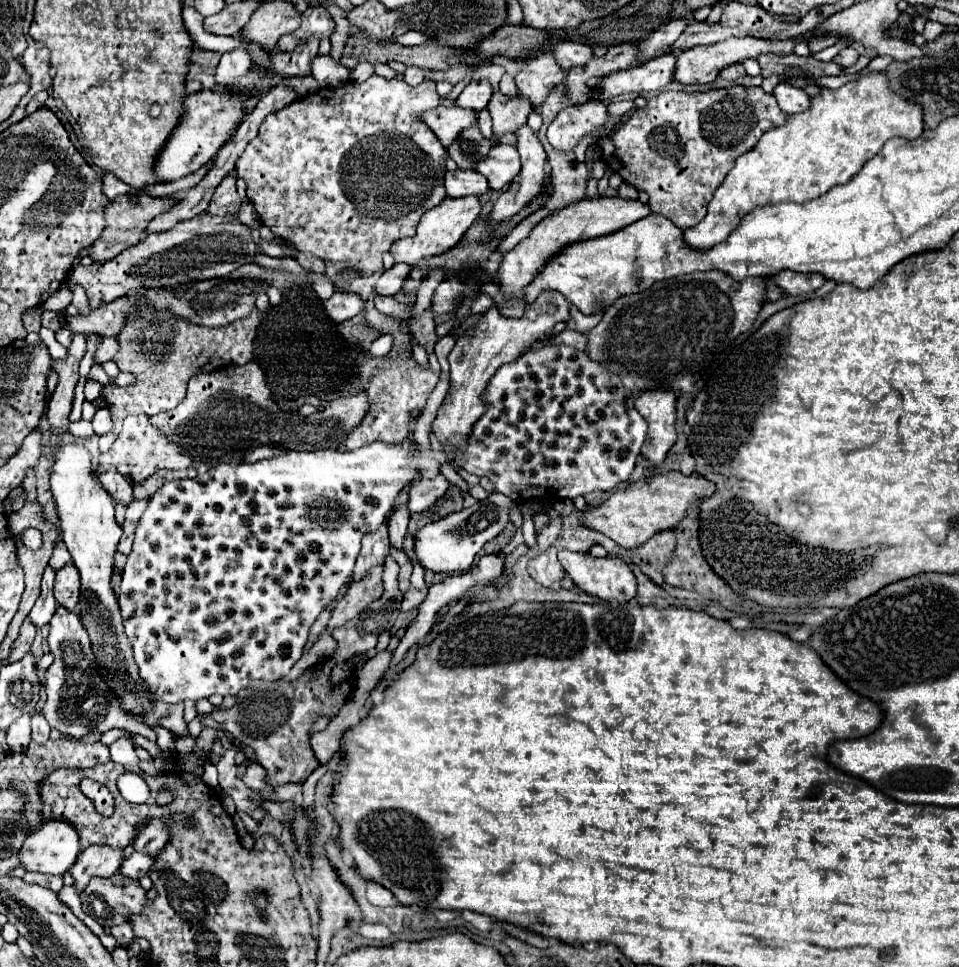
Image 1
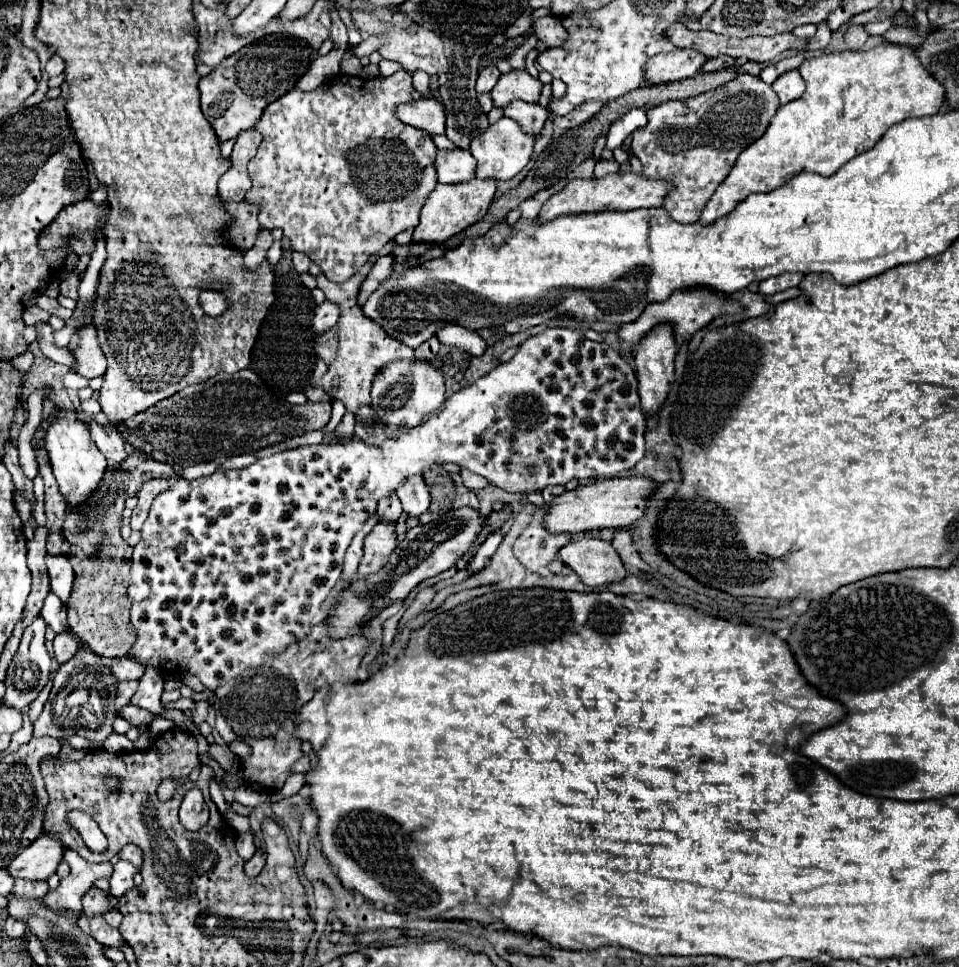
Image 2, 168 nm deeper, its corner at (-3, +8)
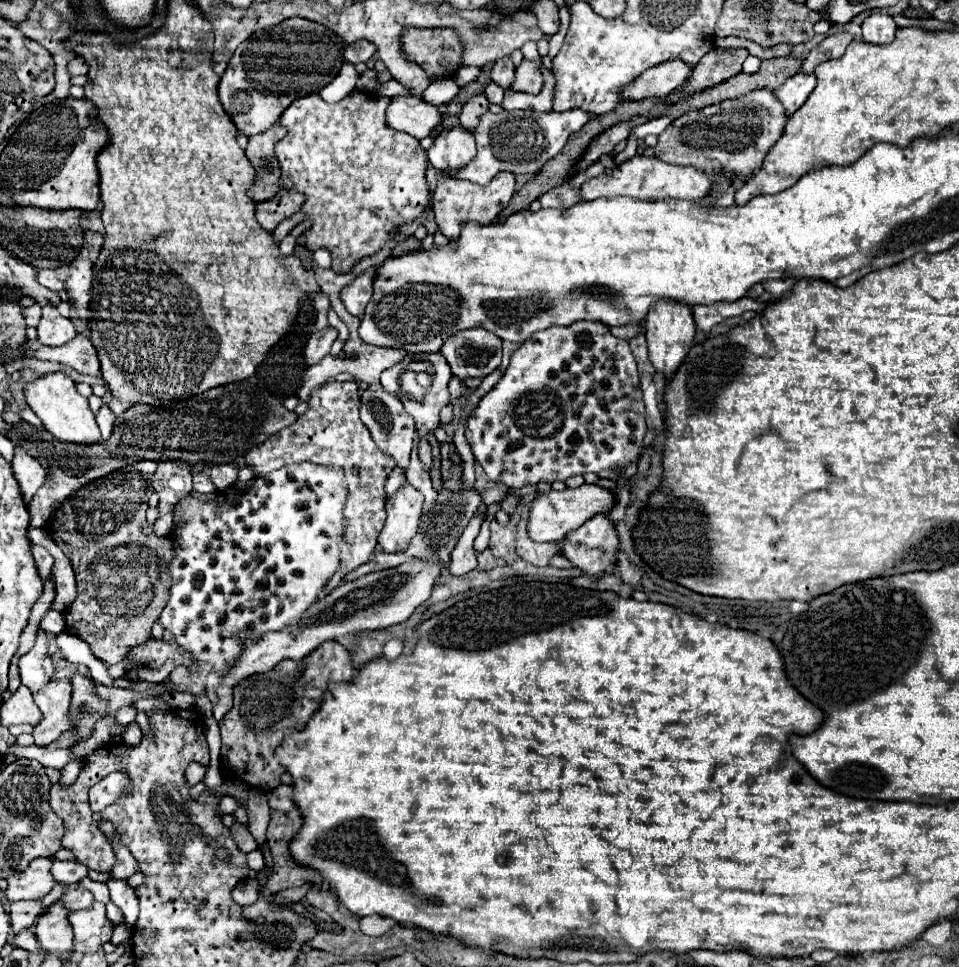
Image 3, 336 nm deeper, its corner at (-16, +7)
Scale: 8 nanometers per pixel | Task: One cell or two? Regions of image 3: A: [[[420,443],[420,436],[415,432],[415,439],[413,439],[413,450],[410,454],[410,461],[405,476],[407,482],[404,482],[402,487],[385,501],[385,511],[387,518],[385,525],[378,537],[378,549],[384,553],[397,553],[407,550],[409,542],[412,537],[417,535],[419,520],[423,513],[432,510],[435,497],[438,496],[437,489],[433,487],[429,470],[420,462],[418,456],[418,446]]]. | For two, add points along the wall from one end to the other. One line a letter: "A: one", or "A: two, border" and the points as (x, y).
A: two, border (407, 482), (414, 485), (423, 494), (423, 512)

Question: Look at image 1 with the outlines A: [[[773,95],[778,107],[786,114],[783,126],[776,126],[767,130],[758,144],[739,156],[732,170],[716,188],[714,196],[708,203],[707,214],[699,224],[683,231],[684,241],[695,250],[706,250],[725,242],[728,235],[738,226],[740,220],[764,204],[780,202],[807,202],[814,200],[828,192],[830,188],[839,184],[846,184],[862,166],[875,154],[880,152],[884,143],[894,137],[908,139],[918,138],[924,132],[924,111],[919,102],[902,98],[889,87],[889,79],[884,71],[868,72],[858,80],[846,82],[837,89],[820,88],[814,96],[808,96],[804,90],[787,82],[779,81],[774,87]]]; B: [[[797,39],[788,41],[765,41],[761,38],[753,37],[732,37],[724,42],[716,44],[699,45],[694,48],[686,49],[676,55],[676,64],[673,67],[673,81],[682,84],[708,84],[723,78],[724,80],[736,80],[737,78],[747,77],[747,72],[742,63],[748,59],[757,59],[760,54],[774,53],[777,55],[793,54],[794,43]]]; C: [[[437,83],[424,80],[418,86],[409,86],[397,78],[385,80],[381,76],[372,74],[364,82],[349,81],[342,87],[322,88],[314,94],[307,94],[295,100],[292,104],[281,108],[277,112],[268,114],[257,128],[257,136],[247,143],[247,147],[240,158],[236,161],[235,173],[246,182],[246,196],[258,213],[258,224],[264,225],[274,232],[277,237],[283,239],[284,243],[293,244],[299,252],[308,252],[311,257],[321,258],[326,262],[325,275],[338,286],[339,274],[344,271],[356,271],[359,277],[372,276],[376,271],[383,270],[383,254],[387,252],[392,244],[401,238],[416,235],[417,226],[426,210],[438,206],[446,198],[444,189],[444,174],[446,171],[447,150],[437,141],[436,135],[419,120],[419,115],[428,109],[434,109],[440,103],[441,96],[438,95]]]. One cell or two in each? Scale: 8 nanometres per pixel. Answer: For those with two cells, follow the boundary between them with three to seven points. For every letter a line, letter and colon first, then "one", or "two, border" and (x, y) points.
A: two, border (810, 96), (810, 103), (806, 109), (787, 116)
B: two, border (741, 63), (735, 61), (726, 65), (717, 73), (718, 76)
C: one

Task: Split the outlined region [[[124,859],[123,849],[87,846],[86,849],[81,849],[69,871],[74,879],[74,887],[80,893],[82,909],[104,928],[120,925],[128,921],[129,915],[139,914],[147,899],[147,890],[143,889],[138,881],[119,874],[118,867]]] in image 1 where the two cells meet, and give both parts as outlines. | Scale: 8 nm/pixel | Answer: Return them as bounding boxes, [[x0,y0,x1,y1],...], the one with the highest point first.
[[69,845,124,893],[80,871,147,928]]

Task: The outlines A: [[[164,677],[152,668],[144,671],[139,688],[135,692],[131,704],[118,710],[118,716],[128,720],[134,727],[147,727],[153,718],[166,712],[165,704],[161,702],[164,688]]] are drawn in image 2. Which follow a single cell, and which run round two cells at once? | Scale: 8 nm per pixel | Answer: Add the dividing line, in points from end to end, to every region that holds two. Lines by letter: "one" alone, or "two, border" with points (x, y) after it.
A: two, border (131, 703), (148, 709), (156, 715)

